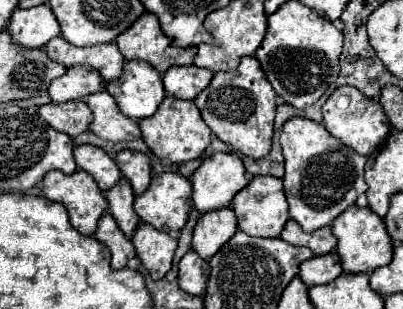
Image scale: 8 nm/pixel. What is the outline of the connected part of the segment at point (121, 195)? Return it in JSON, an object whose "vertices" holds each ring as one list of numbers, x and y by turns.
{"vertices":[[123,177,115,187,111,187,105,193,105,199,109,203,109,211,115,217,119,229,127,235,127,239,133,237,133,231,137,229,139,217,133,211,133,201,135,201,135,193,129,185,129,181]]}

